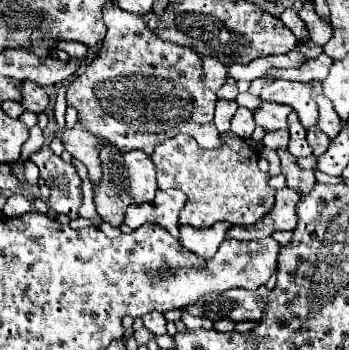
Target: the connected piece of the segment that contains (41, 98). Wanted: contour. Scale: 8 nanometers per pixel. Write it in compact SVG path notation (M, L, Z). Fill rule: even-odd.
M25 81L21 105L33 113L43 113L49 105L49 93L41 85L35 85L35 81Z

